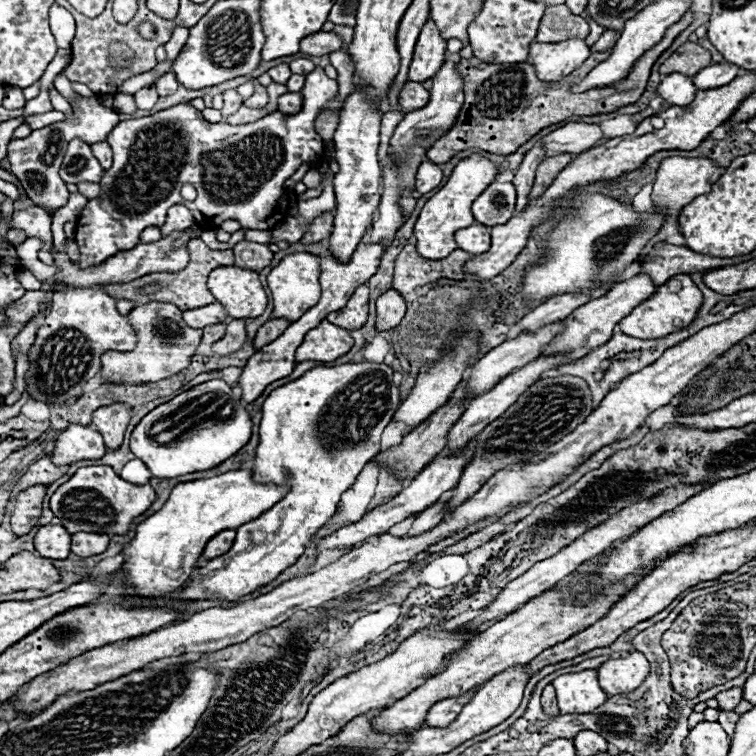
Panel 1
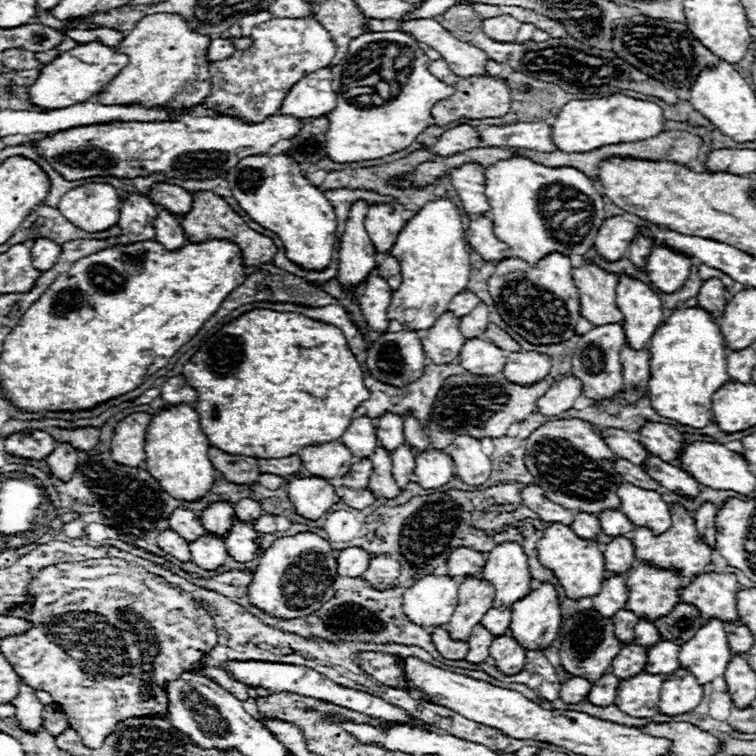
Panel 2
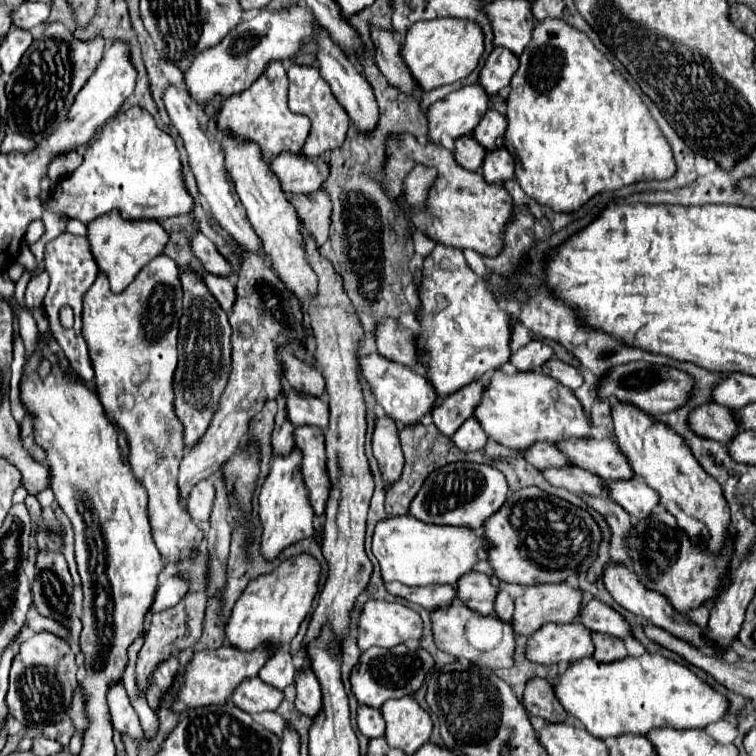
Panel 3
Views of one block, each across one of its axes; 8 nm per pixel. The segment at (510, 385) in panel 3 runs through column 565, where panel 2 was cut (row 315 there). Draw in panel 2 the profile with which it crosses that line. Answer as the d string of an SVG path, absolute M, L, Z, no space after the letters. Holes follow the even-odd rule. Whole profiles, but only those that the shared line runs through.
M452 200L428 202L412 220L402 228L392 256L400 262L402 284L392 292L390 306L386 310L388 320L400 322L406 330L428 330L436 318L448 310L450 300L466 290L470 278L470 260L466 250L464 228L458 208Z

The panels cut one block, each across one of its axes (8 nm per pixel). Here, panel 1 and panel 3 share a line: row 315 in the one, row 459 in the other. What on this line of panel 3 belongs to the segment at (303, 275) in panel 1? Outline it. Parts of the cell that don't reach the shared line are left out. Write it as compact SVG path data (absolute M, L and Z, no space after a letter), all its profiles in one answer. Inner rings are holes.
M292 448L292 452L286 456L274 456L272 470L260 490L258 514L260 514L262 528L264 528L260 550L268 560L276 558L286 546L314 534L314 524L312 524L314 510L308 500L306 484L302 482L300 466L302 466L302 450L300 448Z

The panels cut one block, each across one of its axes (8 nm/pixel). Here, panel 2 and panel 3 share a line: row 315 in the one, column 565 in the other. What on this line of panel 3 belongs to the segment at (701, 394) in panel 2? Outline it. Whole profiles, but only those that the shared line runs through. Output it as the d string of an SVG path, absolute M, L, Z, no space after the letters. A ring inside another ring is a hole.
M644 654L638 658L626 656L618 662L596 662L594 658L578 660L570 664L564 674L560 674L560 682L556 684L556 696L568 714L576 716L584 728L596 738L612 738L622 734L648 734L656 728L706 728L722 720L728 714L730 702L724 694L714 690L710 684L700 680L690 668L668 660L660 654Z

